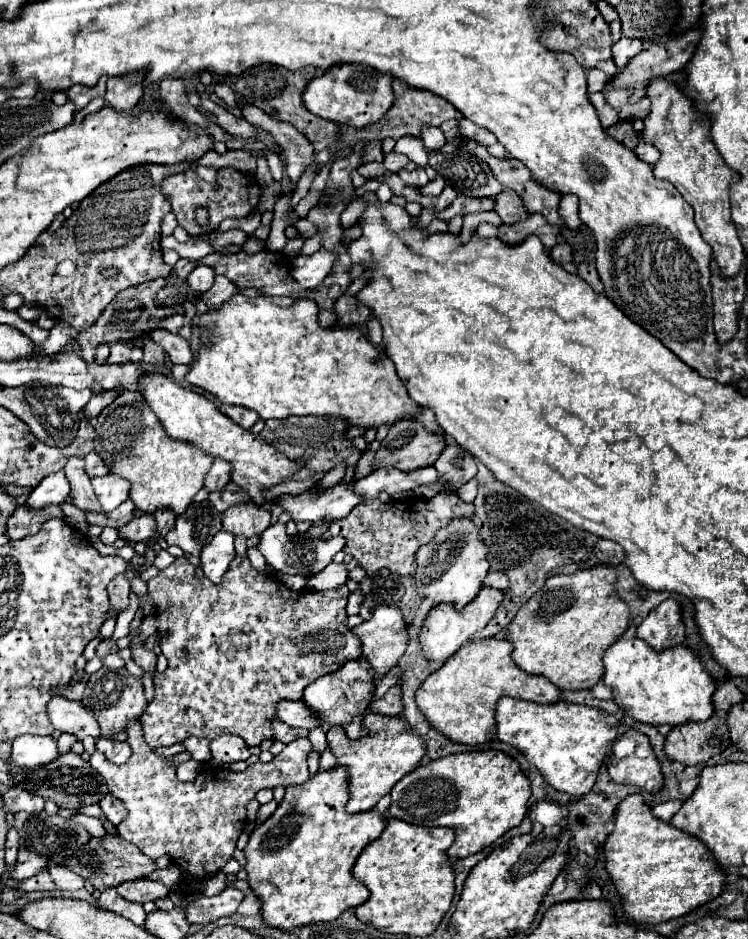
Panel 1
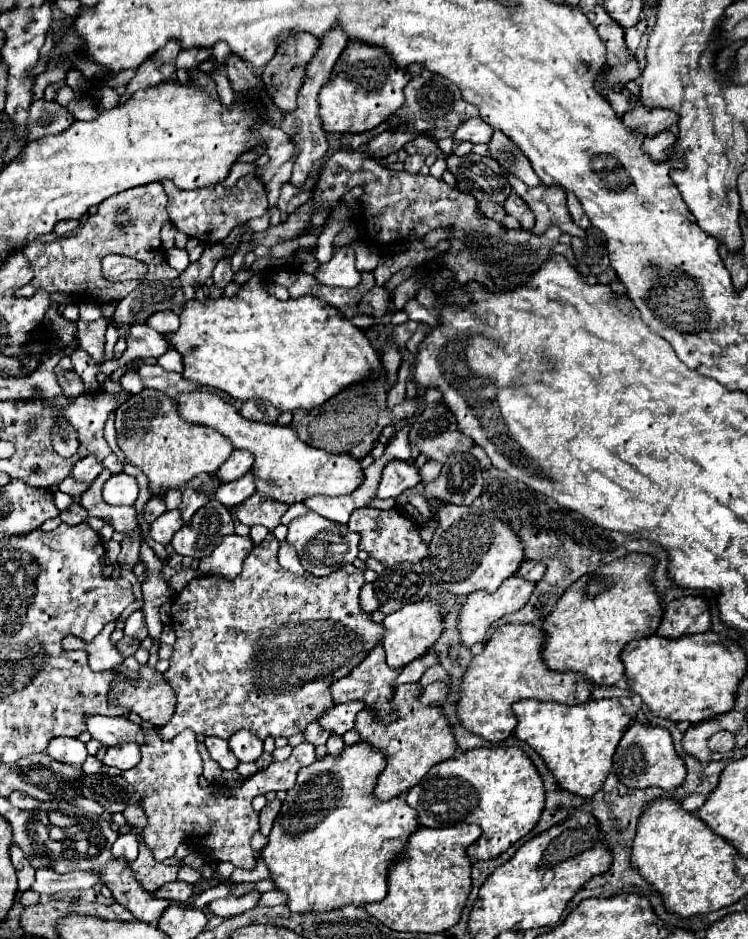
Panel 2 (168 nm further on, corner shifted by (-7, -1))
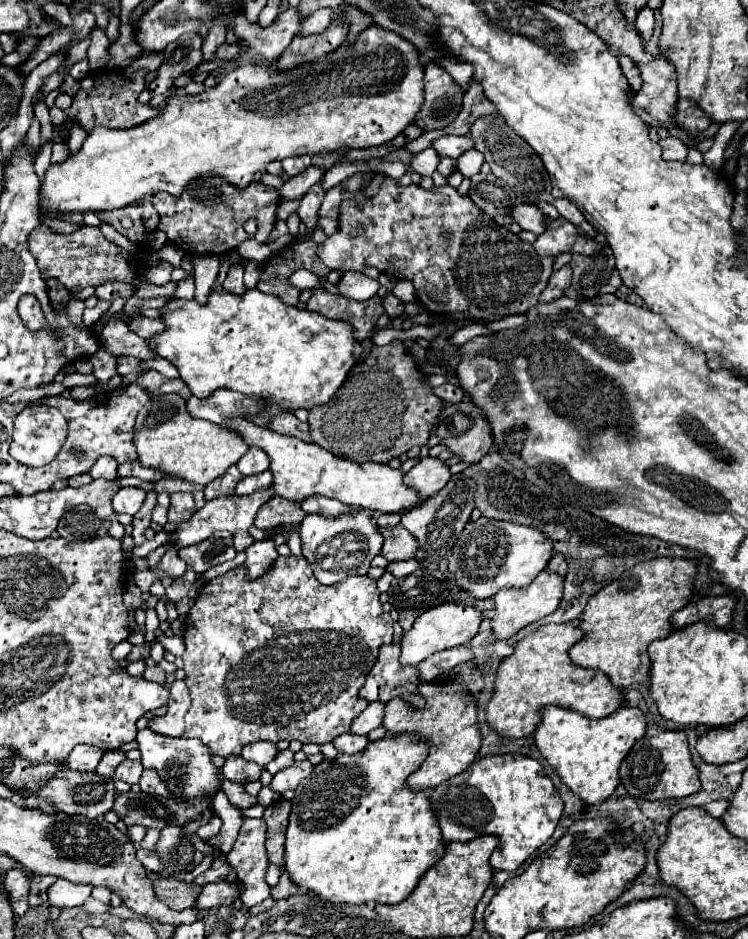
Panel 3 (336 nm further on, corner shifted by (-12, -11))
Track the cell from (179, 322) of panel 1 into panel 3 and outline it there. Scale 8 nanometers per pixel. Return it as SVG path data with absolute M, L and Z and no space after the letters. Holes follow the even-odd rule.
M136 316L130 320L128 324L138 336L142 338L152 338L152 336L158 336L162 332L166 332L166 326L162 320L154 320L154 318L146 318L146 316Z

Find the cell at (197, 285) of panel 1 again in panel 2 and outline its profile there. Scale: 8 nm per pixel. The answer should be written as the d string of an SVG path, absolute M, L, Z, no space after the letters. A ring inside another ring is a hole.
M221 260L217 266L215 266L215 270L213 270L213 282L215 282L215 286L219 286L219 288L225 288L231 280L233 280L233 270L231 270L231 262L229 260Z

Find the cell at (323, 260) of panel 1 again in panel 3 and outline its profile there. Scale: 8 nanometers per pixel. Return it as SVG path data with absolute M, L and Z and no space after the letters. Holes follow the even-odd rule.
M344 272L340 282L336 284L336 288L344 298L364 302L378 292L380 284L378 284L378 280L372 280L372 278L364 276L362 272Z

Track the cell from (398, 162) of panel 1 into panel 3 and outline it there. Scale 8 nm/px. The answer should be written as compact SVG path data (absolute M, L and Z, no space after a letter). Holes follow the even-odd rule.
M426 148L414 156L414 160L410 162L410 168L420 176L430 176L436 170L438 162L440 162L438 152L434 148Z

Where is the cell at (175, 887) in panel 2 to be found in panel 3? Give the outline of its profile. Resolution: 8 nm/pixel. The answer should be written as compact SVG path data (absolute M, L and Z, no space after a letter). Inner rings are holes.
M218 880L214 884L202 886L200 896L196 898L196 908L210 910L210 908L220 908L220 906L230 906L236 896L238 896L236 884L228 884L226 880Z

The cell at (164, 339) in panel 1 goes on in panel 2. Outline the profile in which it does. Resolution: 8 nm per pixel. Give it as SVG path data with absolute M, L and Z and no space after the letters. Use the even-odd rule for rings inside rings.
M133 324L133 328L127 330L127 340L133 344L127 344L125 354L117 362L119 366L125 366L135 358L159 358L165 350L169 350L165 336L145 324Z

